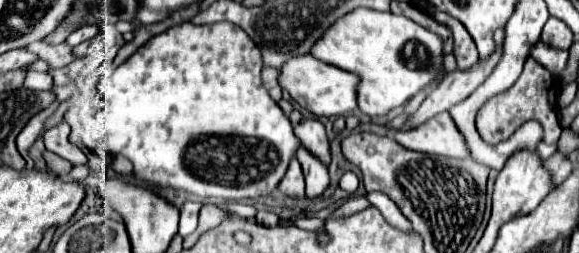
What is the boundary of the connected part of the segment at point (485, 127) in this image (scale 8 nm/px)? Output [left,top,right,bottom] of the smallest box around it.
[476,57,562,145]

